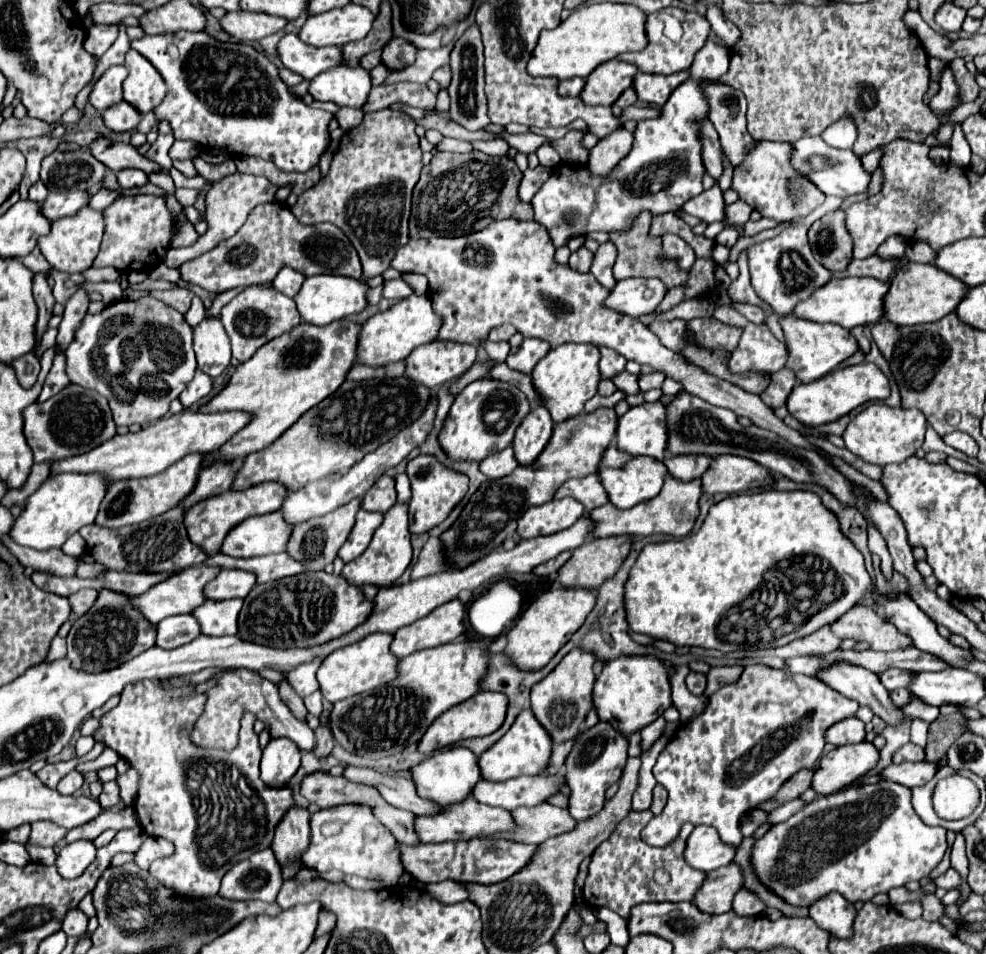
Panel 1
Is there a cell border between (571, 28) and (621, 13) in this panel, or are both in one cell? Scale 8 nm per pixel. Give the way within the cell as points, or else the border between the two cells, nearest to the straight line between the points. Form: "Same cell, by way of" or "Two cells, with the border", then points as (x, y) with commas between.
Same cell, by way of (572, 25), (595, 30)

